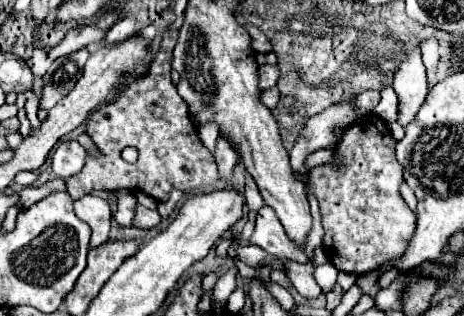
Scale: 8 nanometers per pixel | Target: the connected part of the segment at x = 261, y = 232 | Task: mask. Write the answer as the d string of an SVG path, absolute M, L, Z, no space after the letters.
M266 205L258 211L256 229L250 237L250 243L262 247L270 255L284 257L284 259L290 259L290 261L296 261L296 263L308 263L306 253L298 251L298 247L294 247L294 243L290 243L282 223L274 215L274 211Z

